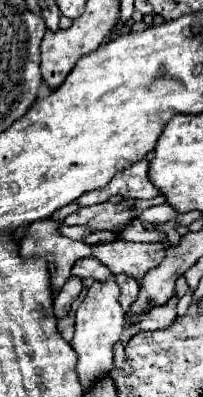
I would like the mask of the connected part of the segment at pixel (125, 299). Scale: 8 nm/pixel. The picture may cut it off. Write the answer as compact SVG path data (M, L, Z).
M117 274L117 284L121 288L121 306L123 310L127 310L135 300L137 300L137 294L139 294L139 282L131 276L125 276L125 274Z

